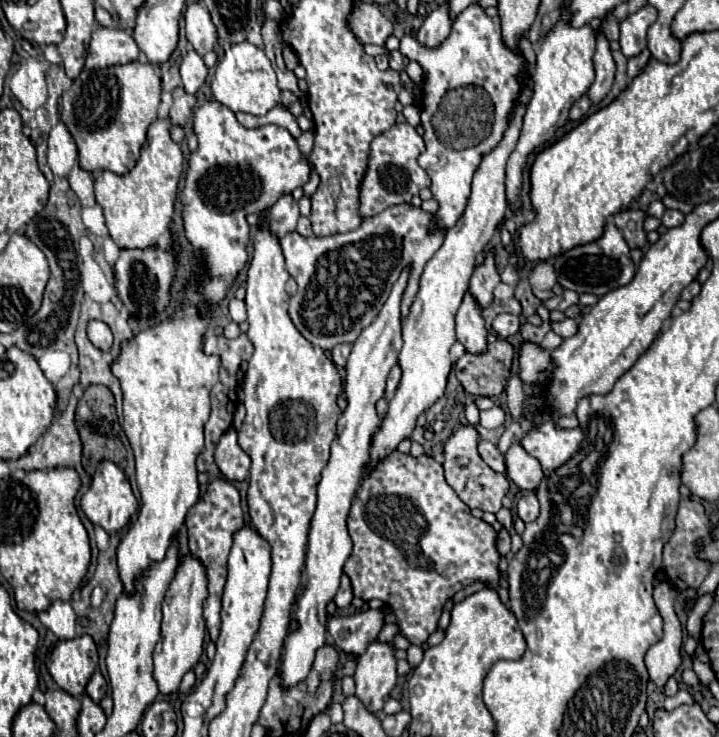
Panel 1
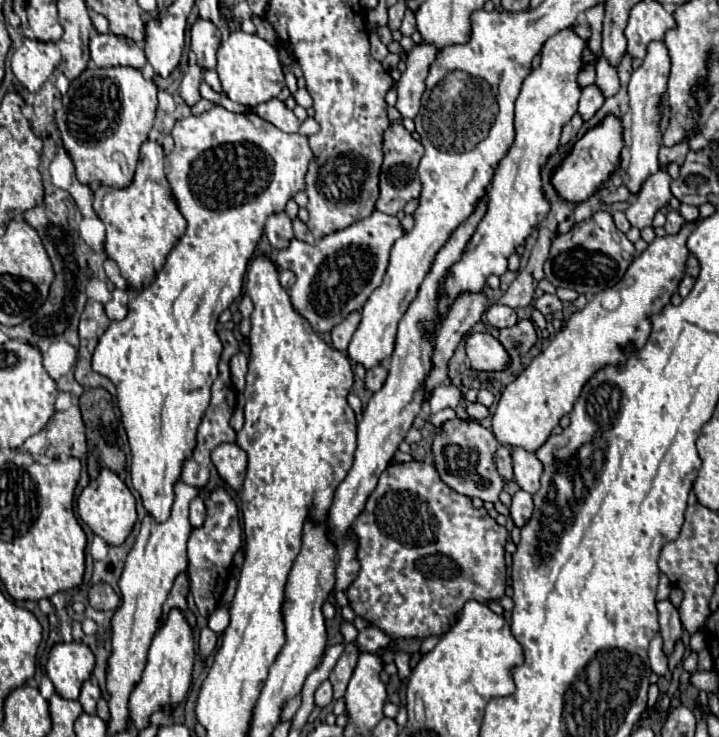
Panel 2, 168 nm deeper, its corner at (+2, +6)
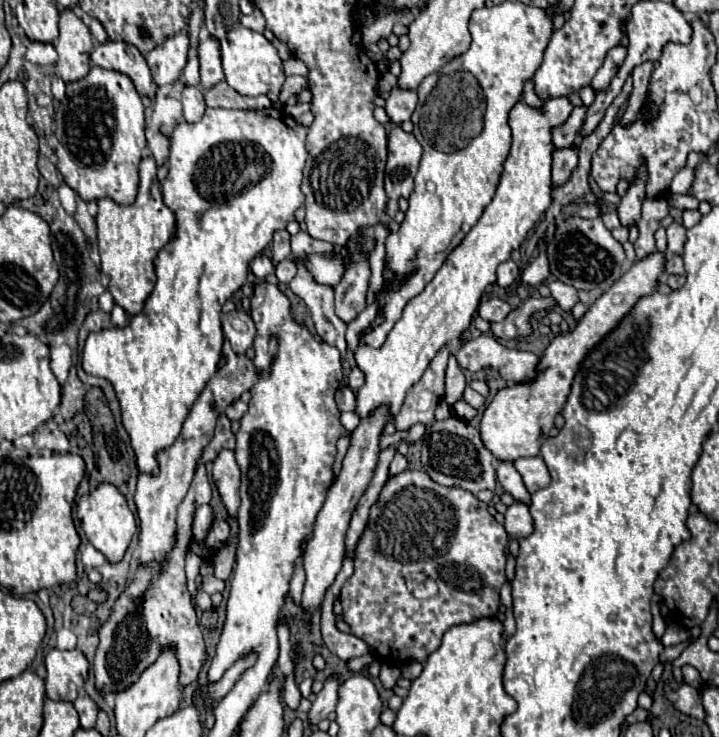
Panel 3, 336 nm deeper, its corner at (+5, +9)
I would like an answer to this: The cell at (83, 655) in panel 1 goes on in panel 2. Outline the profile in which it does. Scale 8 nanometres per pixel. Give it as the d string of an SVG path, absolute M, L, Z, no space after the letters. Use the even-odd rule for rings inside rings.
M82 642L56 644L48 656L46 674L56 692L66 700L78 700L80 688L90 680L94 668L94 654Z

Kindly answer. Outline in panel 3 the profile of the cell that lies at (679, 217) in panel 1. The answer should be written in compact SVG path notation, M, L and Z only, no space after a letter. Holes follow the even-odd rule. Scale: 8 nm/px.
M671 223L667 227L667 251L669 253L683 253L683 239L685 239L685 227L681 223Z

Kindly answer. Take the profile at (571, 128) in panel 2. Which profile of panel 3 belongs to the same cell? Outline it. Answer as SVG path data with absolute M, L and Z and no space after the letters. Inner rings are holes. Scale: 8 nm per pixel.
M571 145L567 149L555 149L553 151L553 185L565 183L575 167L577 167L575 145Z

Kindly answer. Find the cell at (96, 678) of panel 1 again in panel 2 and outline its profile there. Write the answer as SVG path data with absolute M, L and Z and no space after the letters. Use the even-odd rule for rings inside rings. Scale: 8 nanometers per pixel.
M88 680L84 686L82 686L82 692L80 692L80 698L78 702L82 704L82 710L86 714L96 714L96 702L100 698L100 688L98 684L94 684L92 680Z

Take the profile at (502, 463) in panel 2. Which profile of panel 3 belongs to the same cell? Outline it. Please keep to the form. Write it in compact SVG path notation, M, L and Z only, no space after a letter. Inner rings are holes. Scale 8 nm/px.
M497 461L497 481L501 483L501 487L511 493L517 501L529 503L529 495L527 489L523 487L521 475L515 471L511 461Z

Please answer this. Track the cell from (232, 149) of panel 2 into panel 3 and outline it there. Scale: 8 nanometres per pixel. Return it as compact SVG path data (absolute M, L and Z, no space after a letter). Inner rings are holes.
M207 107L201 121L181 121L171 135L169 175L163 181L163 201L177 217L177 233L173 243L163 247L155 257L155 289L147 297L143 311L131 315L125 327L89 333L83 349L85 373L103 377L115 387L123 413L123 427L131 437L139 473L159 473L157 453L177 441L193 403L217 371L223 347L223 303L247 281L251 259L269 245L271 235L277 229L285 229L305 201L299 189L307 161L305 135L307 127L273 107L261 111Z

